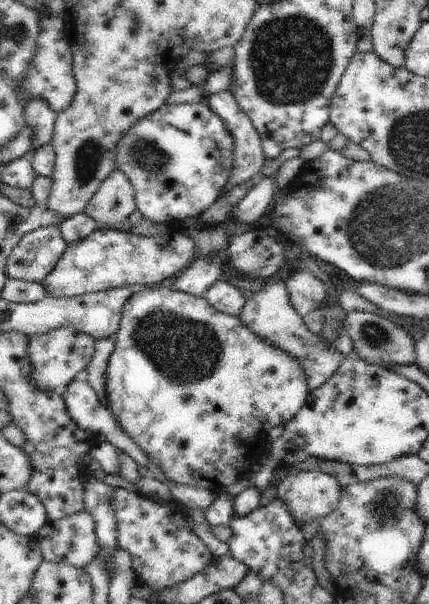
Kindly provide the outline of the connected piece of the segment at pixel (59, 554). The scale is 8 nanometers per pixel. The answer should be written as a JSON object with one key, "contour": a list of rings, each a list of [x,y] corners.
{"contour":[[[86,510],[57,521],[47,520],[45,525],[34,535],[38,539],[42,558],[46,561],[74,565],[83,569],[101,554],[101,544],[95,533],[95,520]]]}

